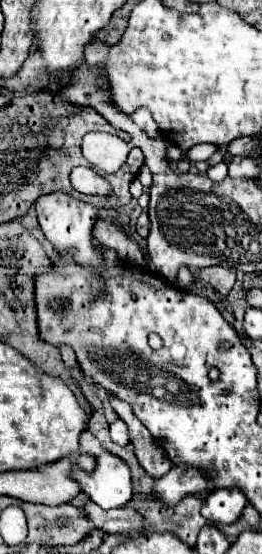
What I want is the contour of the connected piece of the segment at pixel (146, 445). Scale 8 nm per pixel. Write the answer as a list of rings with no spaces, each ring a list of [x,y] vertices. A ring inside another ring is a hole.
[[[108,397],[114,411],[118,413],[118,417],[128,425],[128,431],[130,431],[130,439],[132,439],[132,445],[134,445],[134,453],[140,461],[140,465],[144,467],[144,471],[150,475],[150,477],[164,477],[170,469],[172,469],[172,461],[166,457],[164,449],[158,447],[152,439],[152,435],[146,431],[146,427],[134,417],[132,409],[128,403],[116,399],[116,397]]]

